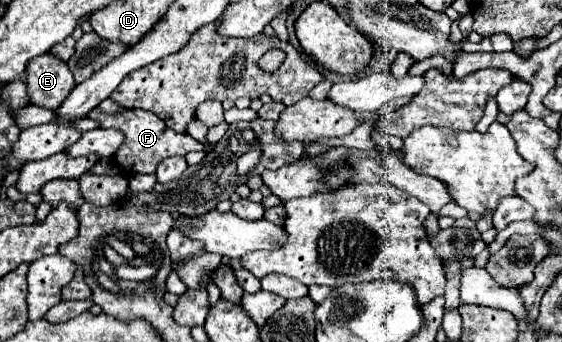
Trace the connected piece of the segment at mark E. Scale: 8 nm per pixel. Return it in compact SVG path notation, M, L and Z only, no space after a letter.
M41 54L27 64L27 94L33 106L57 110L67 94L73 90L75 80L65 62L53 54Z

